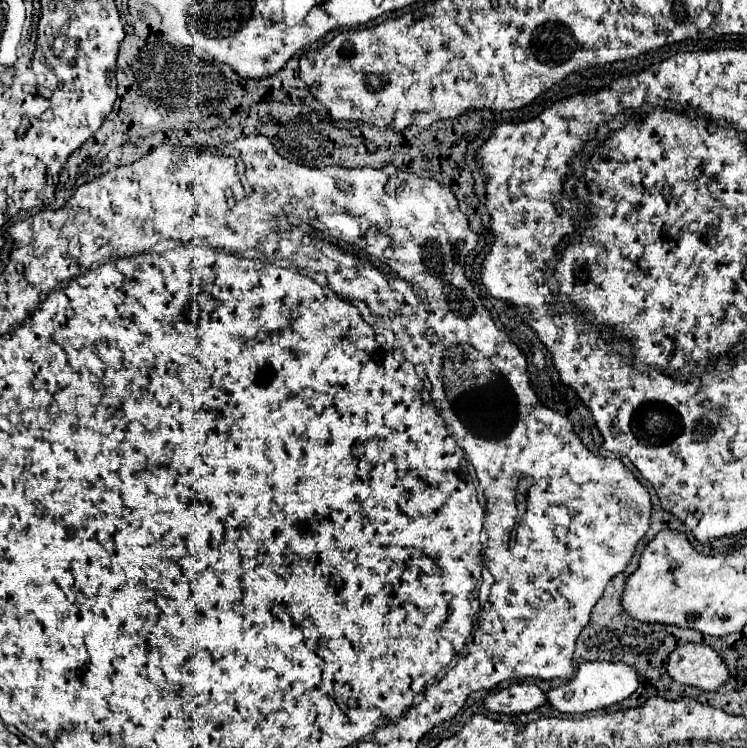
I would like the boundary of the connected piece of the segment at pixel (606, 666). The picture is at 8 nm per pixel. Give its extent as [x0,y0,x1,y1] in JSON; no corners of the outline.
[546,662,638,714]

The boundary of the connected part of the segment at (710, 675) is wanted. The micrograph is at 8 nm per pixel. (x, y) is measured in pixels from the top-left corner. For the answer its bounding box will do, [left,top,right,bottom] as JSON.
[668,644,728,690]

